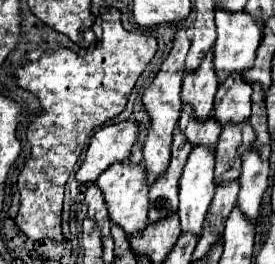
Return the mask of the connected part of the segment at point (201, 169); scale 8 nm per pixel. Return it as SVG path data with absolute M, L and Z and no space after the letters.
M196 146L188 156L180 178L180 226L182 232L200 236L208 206L214 196L214 152Z

